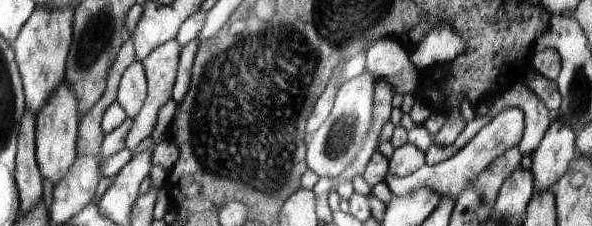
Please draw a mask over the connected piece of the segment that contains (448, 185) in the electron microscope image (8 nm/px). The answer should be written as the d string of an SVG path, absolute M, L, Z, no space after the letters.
M509 108L495 115L485 127L481 127L477 134L448 161L438 165L424 164L416 173L405 177L386 176L386 185L392 195L405 196L414 190L427 189L435 190L443 196L452 196L454 199L458 194L467 188L467 185L479 177L481 173L497 158L507 151L508 148L518 146L524 135L524 114L518 108Z

